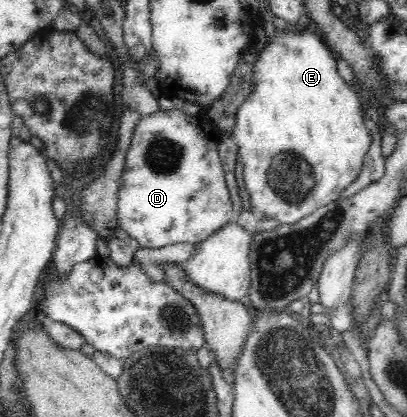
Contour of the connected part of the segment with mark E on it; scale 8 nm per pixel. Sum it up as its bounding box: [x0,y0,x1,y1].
[232,31,371,225]

